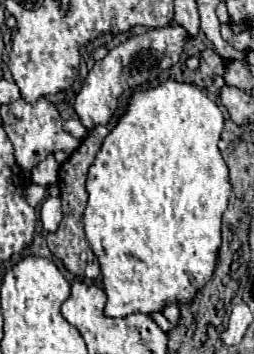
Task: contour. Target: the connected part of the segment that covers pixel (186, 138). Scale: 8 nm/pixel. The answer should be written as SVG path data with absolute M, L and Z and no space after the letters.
M166 81L160 83L154 89L142 91L142 93L134 93L130 99L130 107L128 111L120 117L116 129L110 131L110 135L104 139L100 153L96 155L94 163L90 165L88 171L88 181L86 181L86 189L88 189L88 205L84 211L84 231L86 231L86 241L90 243L98 263L100 263L100 271L102 271L102 281L104 281L104 291L108 295L104 313L108 317L126 317L132 313L158 313L162 311L168 303L192 303L196 293L208 283L208 279L214 273L216 267L216 257L218 257L218 249L222 243L220 237L220 221L222 221L222 213L226 211L228 205L228 197L232 193L232 185L230 185L230 177L228 177L228 165L224 163L220 149L218 149L218 141L220 141L220 133L224 129L224 117L220 107L210 101L196 85L190 83L178 83L178 81Z

